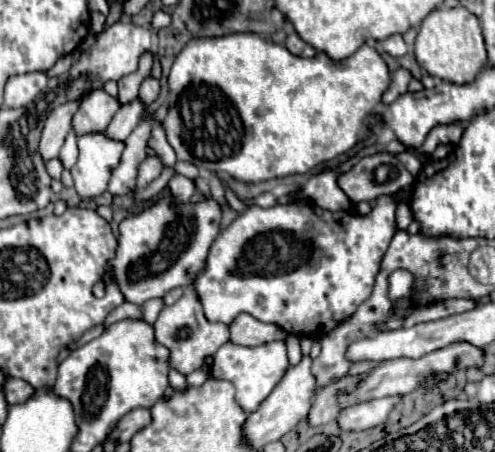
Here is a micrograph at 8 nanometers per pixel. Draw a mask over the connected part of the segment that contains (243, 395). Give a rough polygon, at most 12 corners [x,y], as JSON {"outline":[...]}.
{"outline":[[285,342],[223,344],[211,376],[255,412],[289,368]]}

